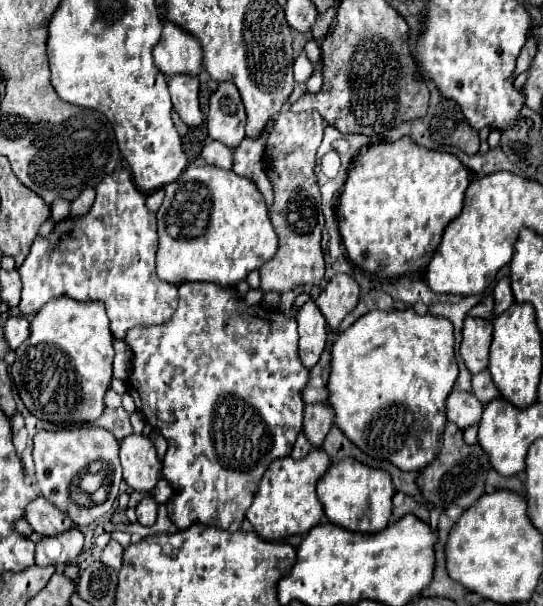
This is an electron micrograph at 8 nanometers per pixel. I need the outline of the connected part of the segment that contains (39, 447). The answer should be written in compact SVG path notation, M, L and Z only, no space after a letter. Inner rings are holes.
M82 426L82 428L64 428L56 432L38 432L34 436L34 464L36 464L36 480L40 484L42 496L52 502L58 510L62 510L66 516L72 518L72 522L78 528L84 528L92 522L96 522L102 514L106 514L114 500L118 498L118 486L122 482L122 468L118 460L118 440L112 436L112 432L96 426ZM92 462L106 462L112 468L112 484L110 484L110 494L104 504L96 504L92 508L86 506L74 506L70 502L70 484L74 478L86 470Z

